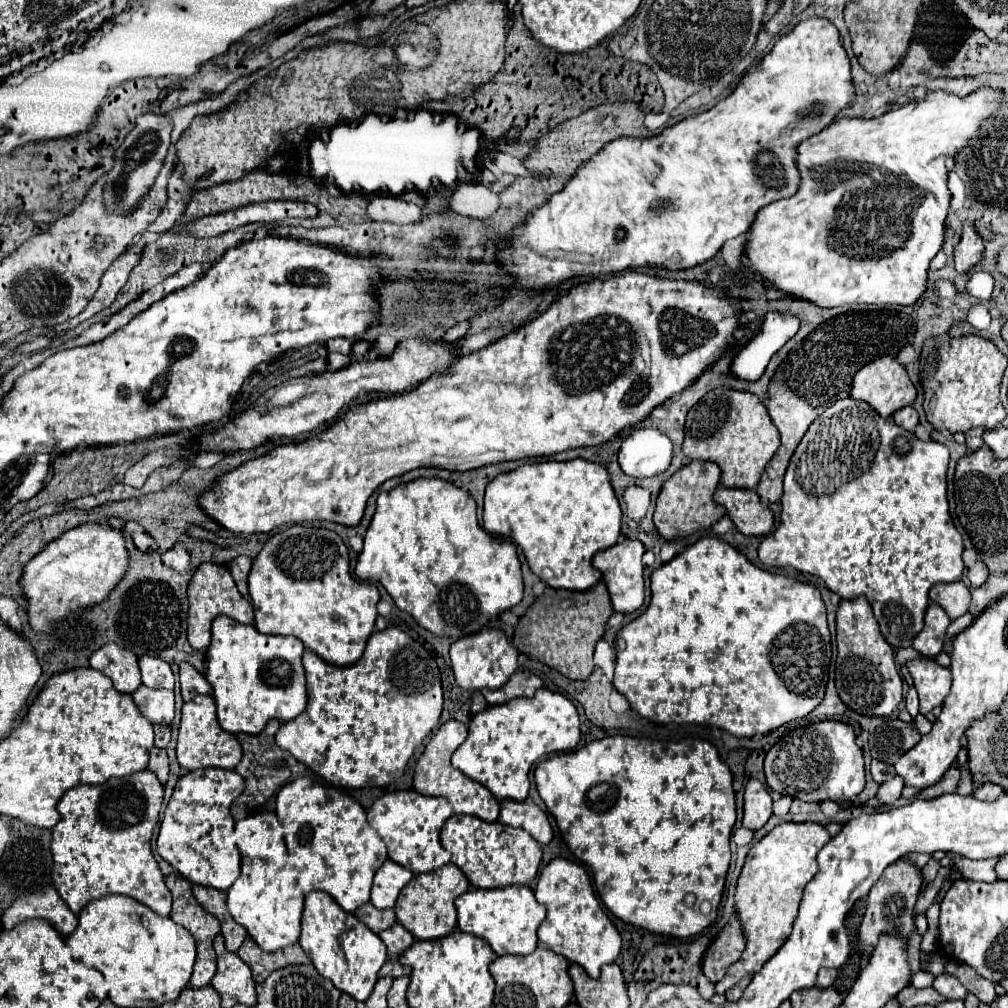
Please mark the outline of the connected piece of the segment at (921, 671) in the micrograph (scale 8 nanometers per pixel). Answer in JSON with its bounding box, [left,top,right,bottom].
[906,658,952,714]

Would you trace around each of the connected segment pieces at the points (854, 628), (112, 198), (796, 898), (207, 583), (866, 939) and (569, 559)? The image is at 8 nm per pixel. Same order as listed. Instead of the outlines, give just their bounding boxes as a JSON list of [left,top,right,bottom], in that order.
[[836,596,902,716],[104,112,172,212],[716,822,830,994],[188,562,254,650],[856,858,922,958],[482,458,620,590]]

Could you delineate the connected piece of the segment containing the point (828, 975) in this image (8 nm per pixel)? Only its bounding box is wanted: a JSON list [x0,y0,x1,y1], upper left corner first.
[816,968,836,988]

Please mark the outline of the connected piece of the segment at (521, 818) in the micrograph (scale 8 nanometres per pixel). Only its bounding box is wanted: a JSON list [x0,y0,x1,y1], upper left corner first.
[498,800,552,844]

